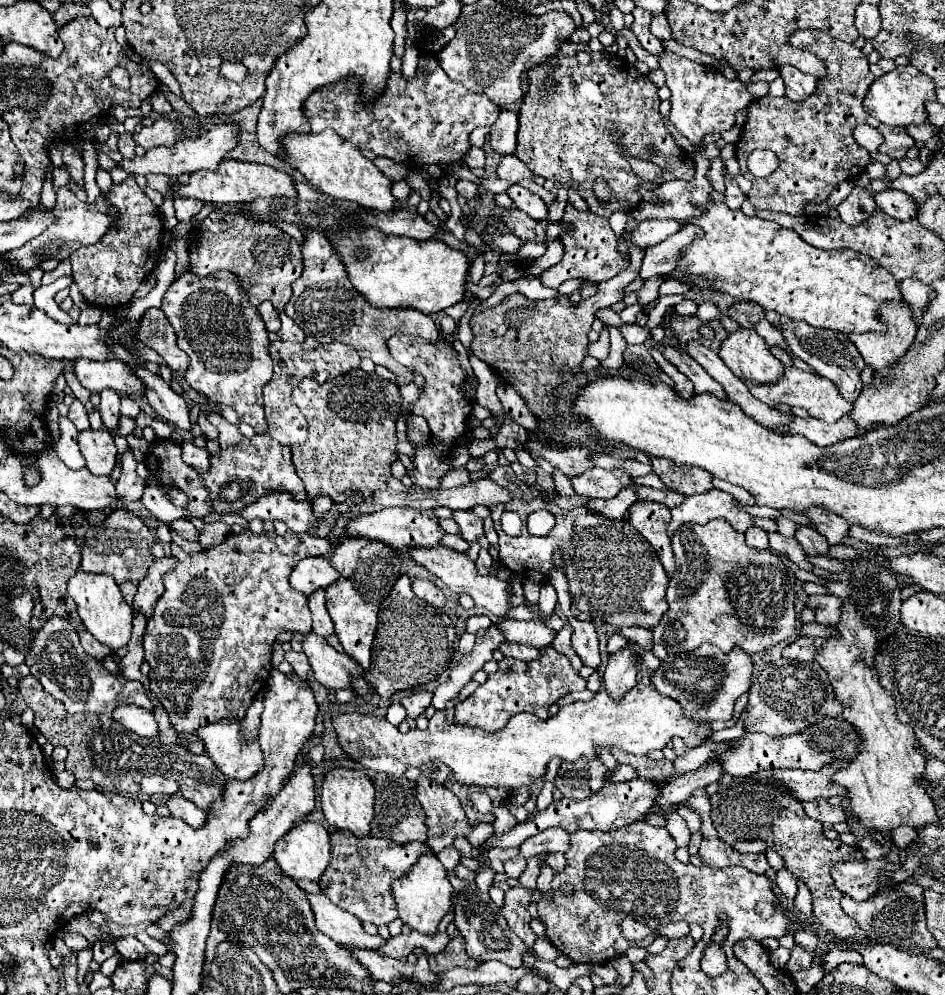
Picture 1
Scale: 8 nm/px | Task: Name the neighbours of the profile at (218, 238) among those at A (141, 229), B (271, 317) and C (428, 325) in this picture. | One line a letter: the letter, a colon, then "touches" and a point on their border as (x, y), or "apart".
A: apart
B: touches (271, 303)
C: touches (297, 278)

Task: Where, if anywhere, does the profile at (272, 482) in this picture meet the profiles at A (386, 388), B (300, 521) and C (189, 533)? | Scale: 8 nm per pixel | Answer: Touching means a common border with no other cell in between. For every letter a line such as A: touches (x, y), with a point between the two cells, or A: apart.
A: touches (297, 472)
B: touches (272, 491)
C: apart

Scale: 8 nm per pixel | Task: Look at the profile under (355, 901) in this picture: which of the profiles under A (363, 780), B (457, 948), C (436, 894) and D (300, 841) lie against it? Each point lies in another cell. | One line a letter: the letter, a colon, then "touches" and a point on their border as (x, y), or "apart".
A: touches (353, 834)
B: apart
C: touches (399, 877)
D: touches (330, 858)

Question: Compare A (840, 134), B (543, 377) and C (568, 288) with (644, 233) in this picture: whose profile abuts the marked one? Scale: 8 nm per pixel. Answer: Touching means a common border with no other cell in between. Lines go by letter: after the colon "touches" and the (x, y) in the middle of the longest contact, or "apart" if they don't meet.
A: apart
B: touches (633, 242)
C: apart

